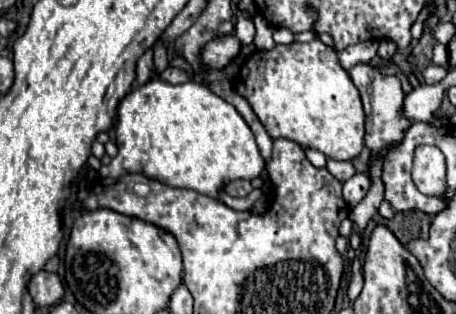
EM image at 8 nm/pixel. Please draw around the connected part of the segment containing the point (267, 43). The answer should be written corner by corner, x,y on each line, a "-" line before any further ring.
254,16
254,26
256,26
256,38
254,38
256,48
272,50
276,46
276,42
272,40
272,26
262,16

